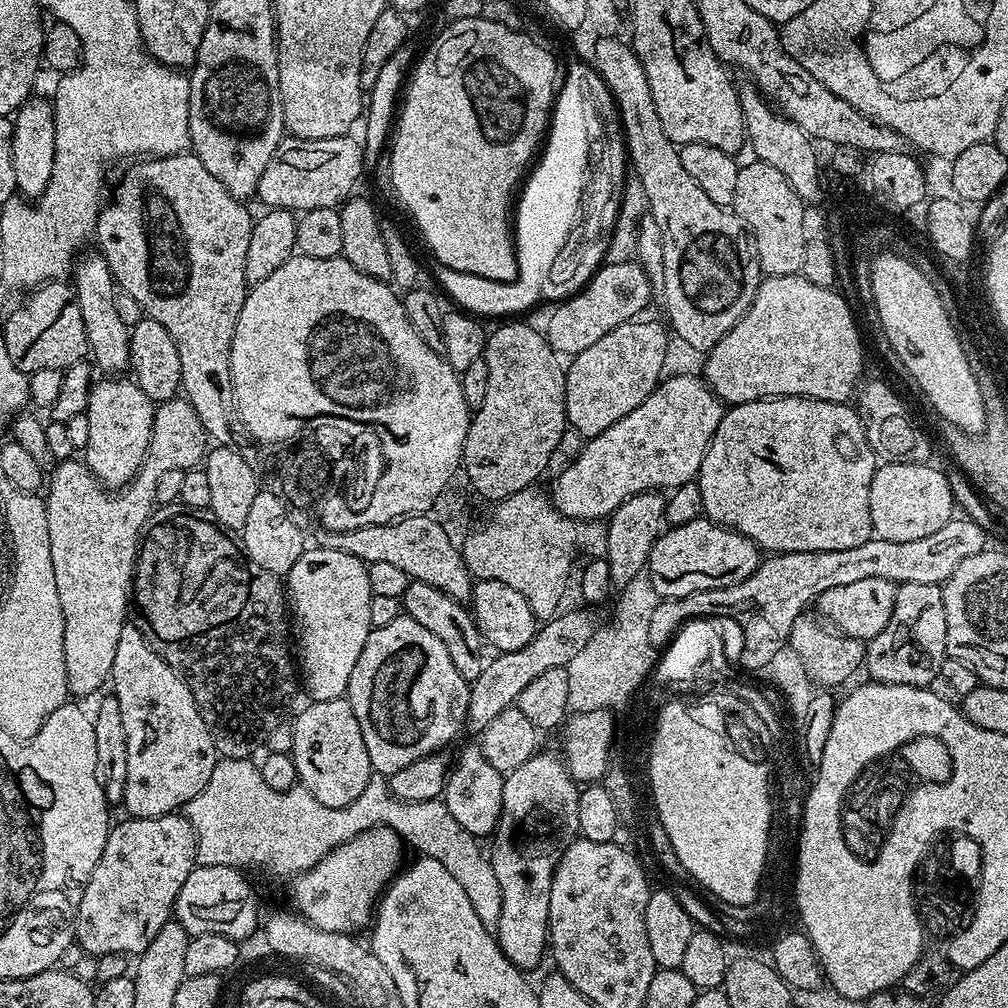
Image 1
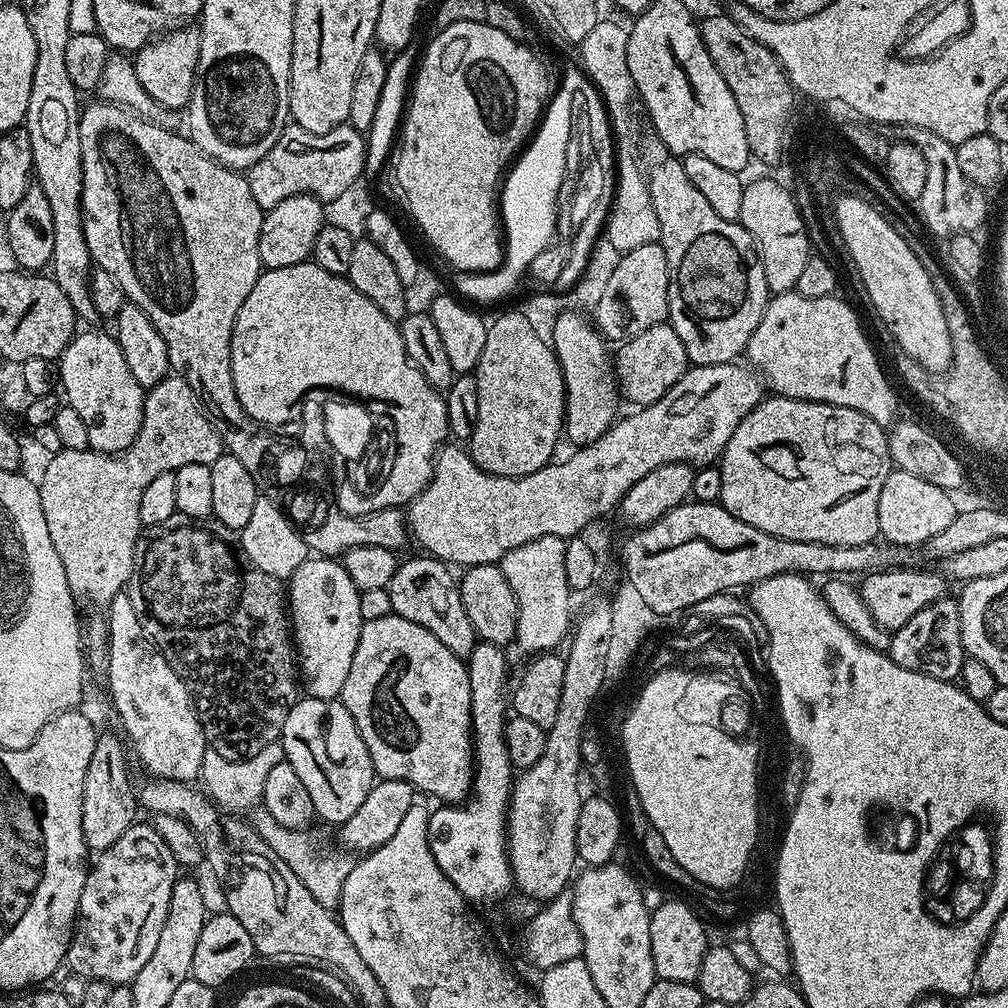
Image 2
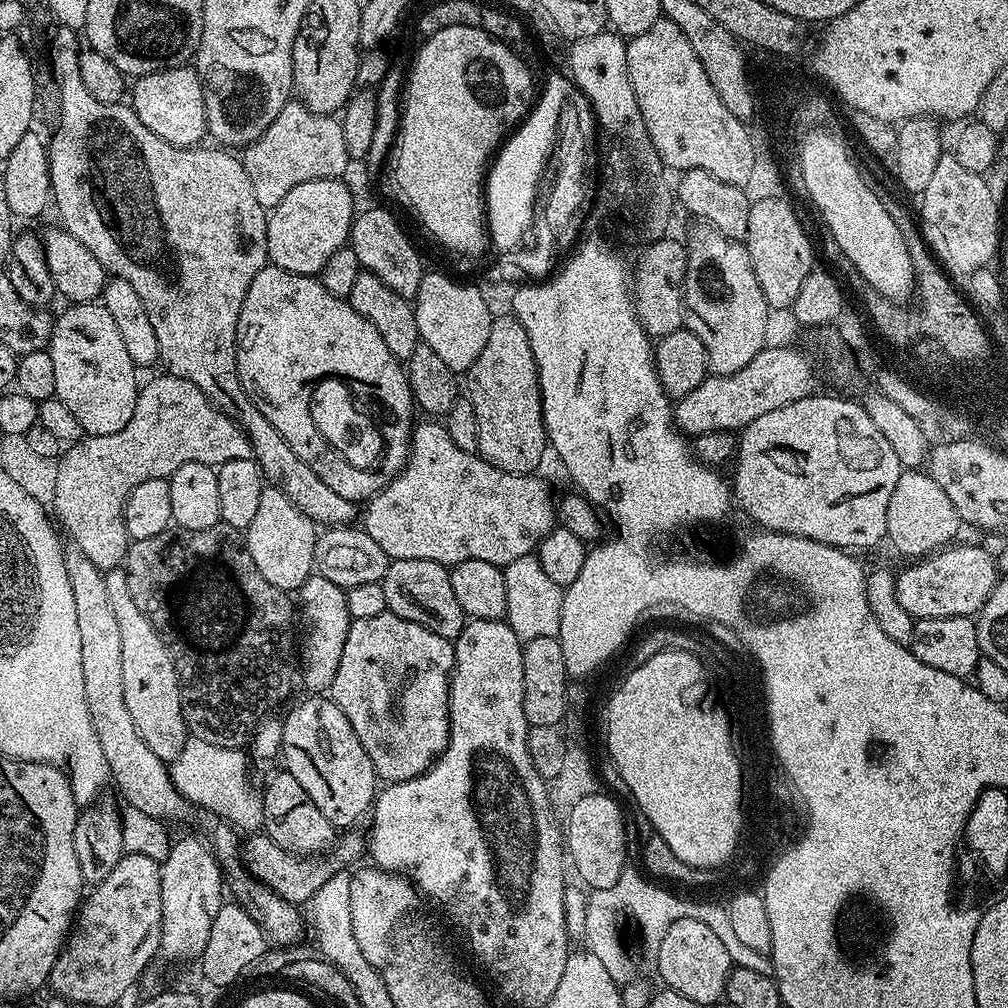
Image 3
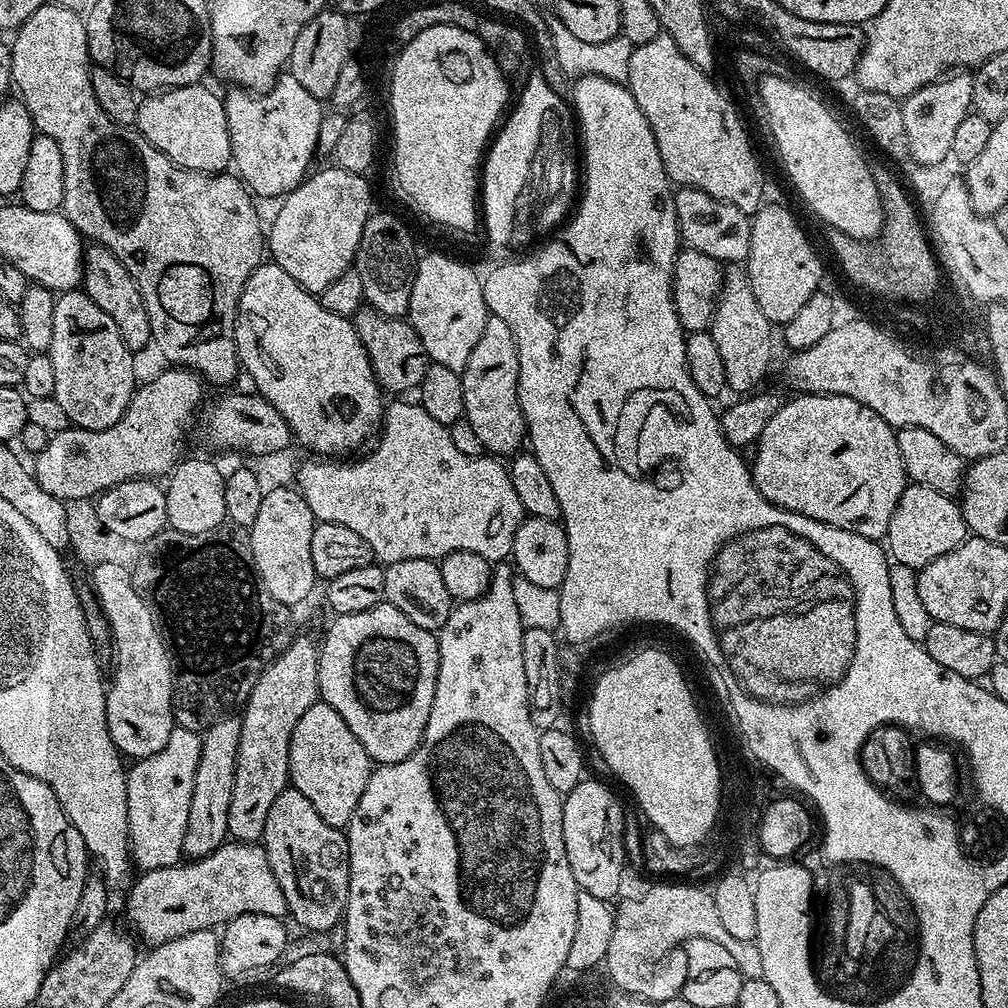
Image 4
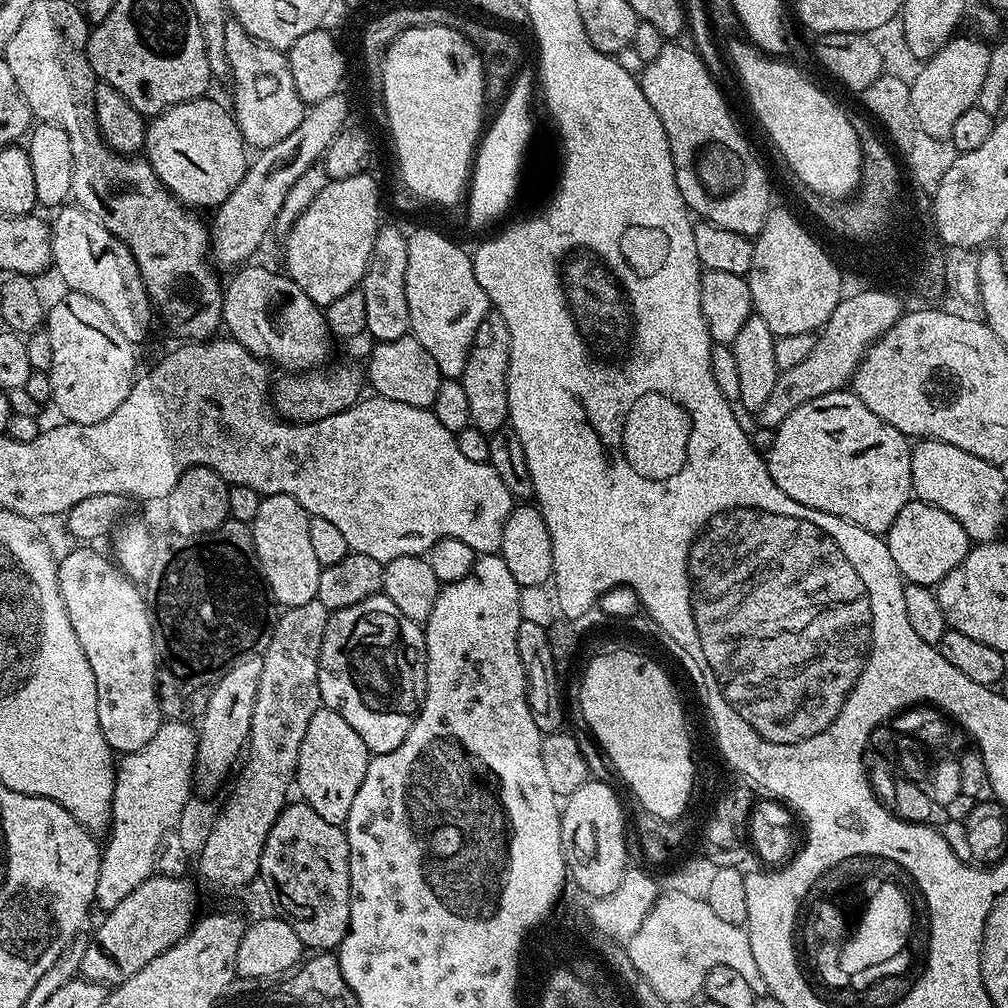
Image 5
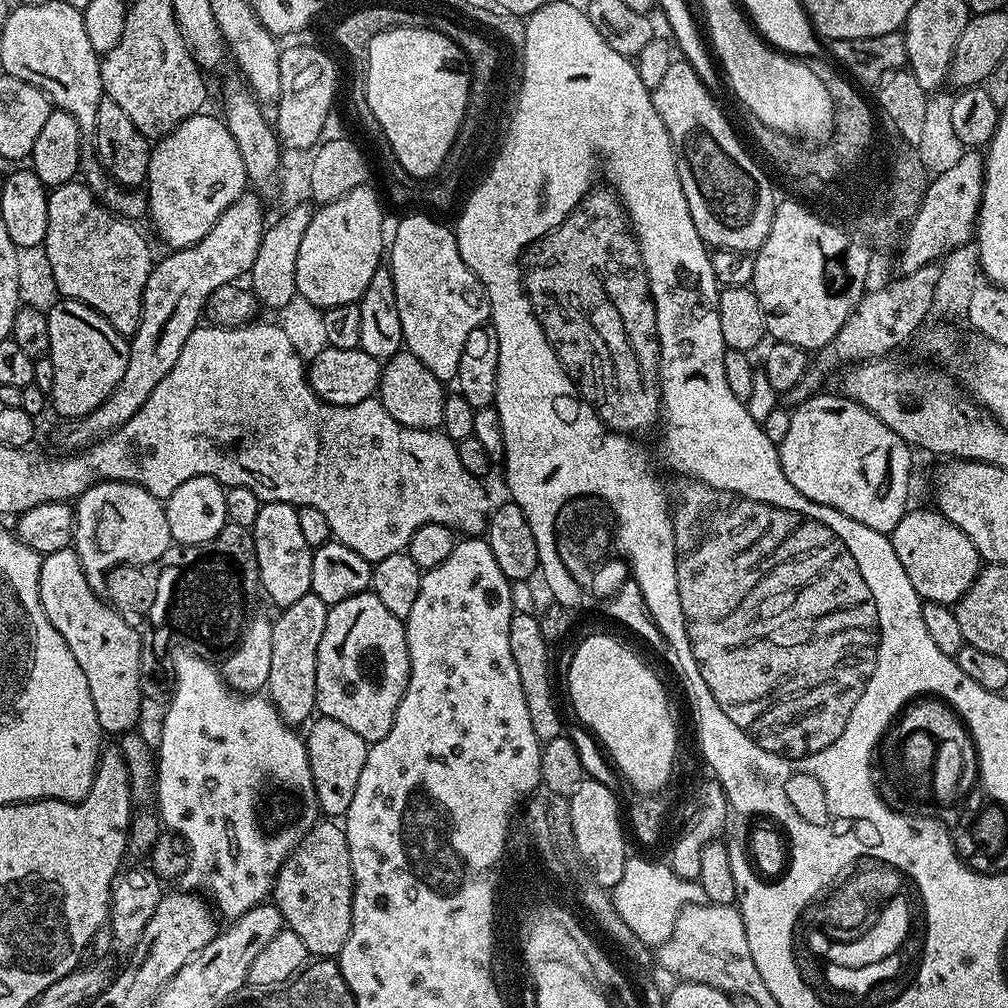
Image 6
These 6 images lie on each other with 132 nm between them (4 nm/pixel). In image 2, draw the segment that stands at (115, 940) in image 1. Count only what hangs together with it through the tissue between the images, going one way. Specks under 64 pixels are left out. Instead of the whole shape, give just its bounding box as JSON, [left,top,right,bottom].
[66,822,178,986]

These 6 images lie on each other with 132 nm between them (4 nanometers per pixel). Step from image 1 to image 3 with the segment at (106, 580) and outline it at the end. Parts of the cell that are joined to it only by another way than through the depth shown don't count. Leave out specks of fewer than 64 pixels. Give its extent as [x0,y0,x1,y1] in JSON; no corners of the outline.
[50,374,254,570]

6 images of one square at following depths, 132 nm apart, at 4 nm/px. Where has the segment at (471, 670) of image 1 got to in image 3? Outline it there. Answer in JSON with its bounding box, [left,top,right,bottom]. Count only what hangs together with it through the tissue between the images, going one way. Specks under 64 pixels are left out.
[382,558,466,642]

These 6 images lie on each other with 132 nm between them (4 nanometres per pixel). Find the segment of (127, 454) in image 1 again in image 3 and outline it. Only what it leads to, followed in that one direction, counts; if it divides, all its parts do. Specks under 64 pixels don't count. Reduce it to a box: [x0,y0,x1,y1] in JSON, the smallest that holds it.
[46,303,138,434]

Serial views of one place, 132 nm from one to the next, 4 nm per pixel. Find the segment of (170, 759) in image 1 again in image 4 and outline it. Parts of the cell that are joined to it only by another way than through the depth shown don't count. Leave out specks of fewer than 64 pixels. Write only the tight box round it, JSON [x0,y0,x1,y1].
[90,563,174,760]

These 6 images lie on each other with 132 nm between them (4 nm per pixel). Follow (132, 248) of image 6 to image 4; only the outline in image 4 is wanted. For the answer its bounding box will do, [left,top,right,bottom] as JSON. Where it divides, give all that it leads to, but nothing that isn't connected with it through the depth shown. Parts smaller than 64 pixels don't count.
[82,246,152,350]

